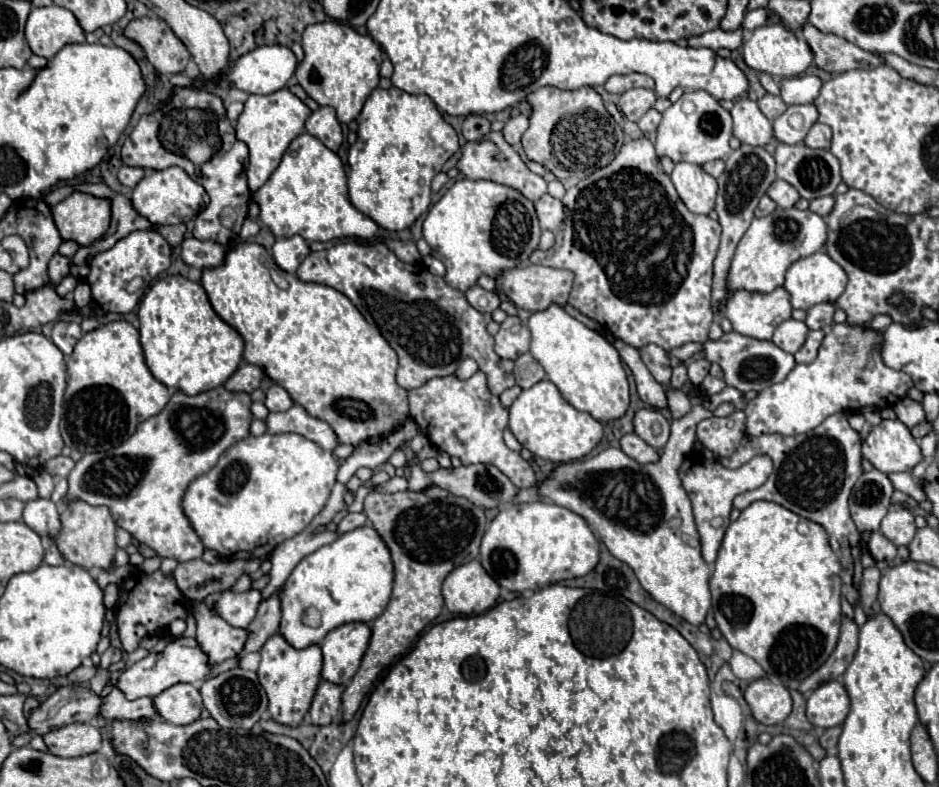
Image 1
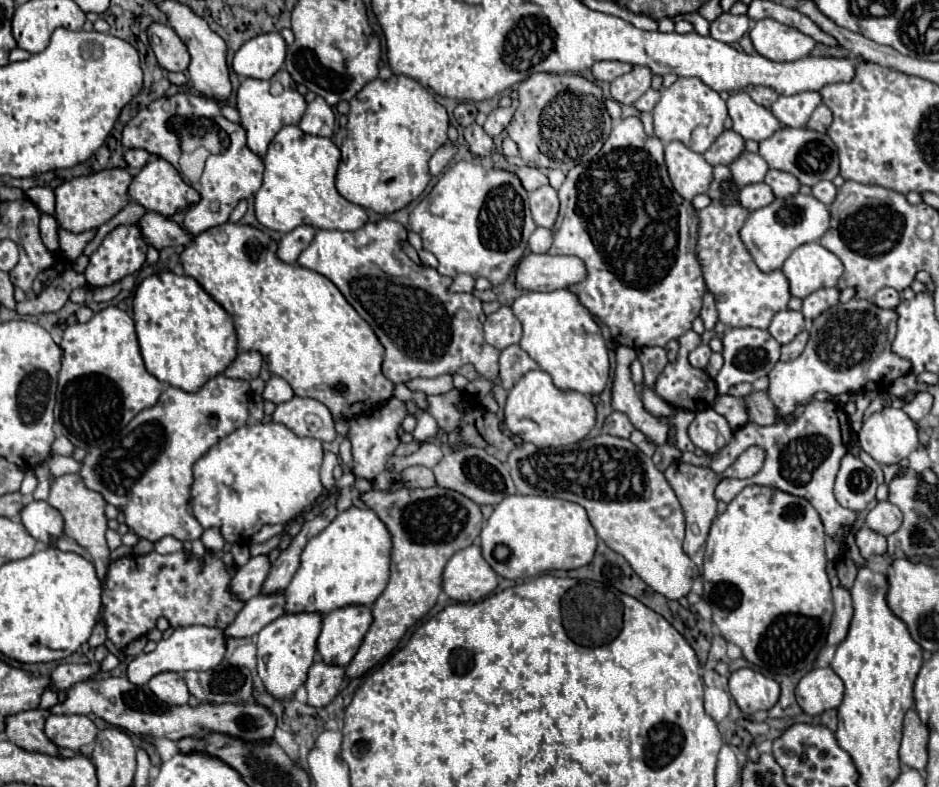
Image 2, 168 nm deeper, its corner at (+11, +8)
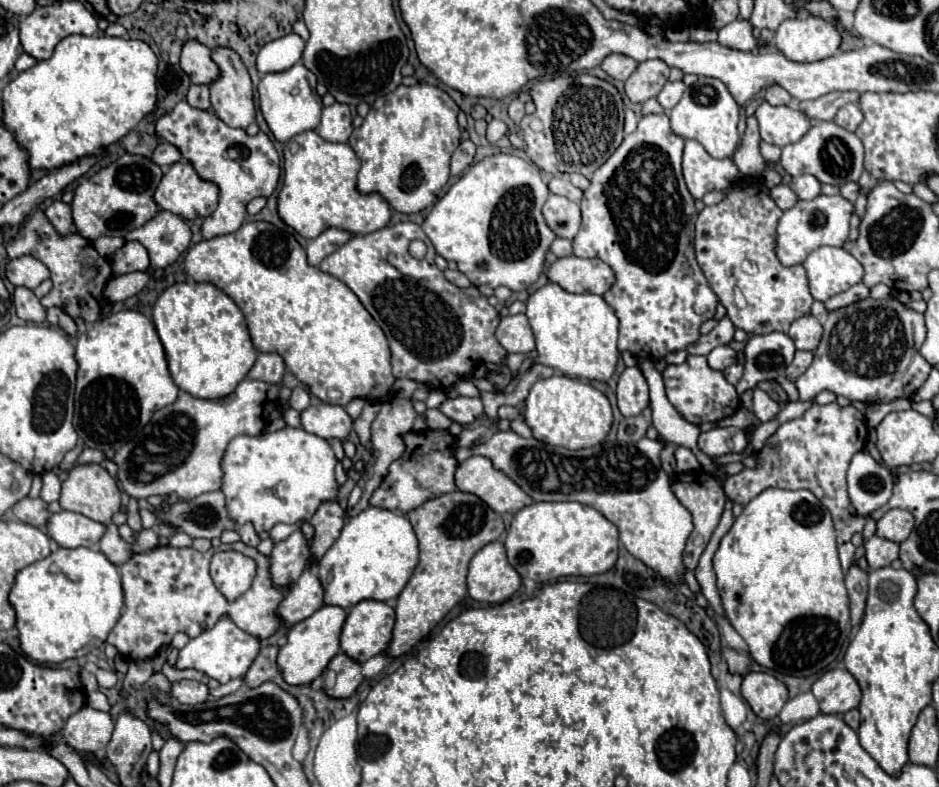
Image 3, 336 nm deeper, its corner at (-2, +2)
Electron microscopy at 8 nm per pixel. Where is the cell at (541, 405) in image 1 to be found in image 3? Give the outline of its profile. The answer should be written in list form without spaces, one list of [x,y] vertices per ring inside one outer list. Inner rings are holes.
[[[560,374],[538,380],[526,398],[524,422],[530,426],[536,440],[564,446],[568,450],[580,450],[600,444],[612,426],[612,408],[608,398],[588,382],[572,380]]]

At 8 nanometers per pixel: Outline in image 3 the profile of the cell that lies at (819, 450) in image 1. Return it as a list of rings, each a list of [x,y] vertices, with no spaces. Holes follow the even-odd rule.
[[[814,404],[804,416],[784,422],[778,430],[766,440],[762,450],[756,454],[756,468],[742,470],[734,476],[726,476],[722,488],[732,502],[748,504],[766,488],[784,488],[784,490],[810,490],[832,514],[834,528],[838,534],[838,544],[850,542],[852,534],[862,532],[866,518],[860,516],[846,494],[846,470],[852,456],[866,446],[866,418],[860,410],[850,406]]]

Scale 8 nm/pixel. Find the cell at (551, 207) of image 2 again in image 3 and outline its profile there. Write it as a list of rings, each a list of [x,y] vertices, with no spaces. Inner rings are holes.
[[[552,194],[544,208],[542,214],[546,218],[546,224],[550,226],[550,230],[560,236],[560,238],[568,238],[572,240],[580,228],[580,206],[564,196],[556,196]]]

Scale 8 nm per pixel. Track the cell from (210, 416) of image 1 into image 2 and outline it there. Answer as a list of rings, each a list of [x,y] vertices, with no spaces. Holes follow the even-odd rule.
[[[223,374],[211,378],[197,392],[167,386],[159,402],[141,410],[117,438],[89,450],[79,474],[91,490],[97,490],[125,514],[125,522],[137,536],[151,542],[163,536],[193,542],[203,534],[203,526],[189,514],[193,464],[217,440],[247,424],[249,394],[247,380],[233,380]]]

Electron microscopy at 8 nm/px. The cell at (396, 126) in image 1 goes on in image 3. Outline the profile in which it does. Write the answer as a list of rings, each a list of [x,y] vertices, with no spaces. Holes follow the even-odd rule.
[[[428,84],[398,86],[394,92],[378,96],[362,126],[356,128],[348,140],[348,146],[356,152],[362,164],[358,172],[358,190],[362,194],[380,194],[392,210],[402,214],[420,212],[436,202],[450,178],[450,156],[460,144],[460,128],[456,122],[458,112],[460,108],[444,90]]]

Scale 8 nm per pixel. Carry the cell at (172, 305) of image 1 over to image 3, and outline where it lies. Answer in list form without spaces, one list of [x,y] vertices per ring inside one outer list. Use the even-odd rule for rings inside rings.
[[[172,284],[158,296],[152,322],[164,346],[174,384],[196,398],[216,400],[228,396],[256,362],[256,350],[240,308],[214,284]]]

